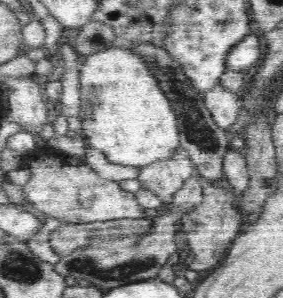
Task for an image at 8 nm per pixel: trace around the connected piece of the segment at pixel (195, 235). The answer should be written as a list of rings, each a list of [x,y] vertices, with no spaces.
[[[206,184],[204,186],[204,202],[200,202],[199,205],[184,213],[178,227],[188,239],[189,260],[184,265],[190,270],[197,270],[197,272],[218,266],[228,254],[233,240],[242,232],[240,224],[242,224],[242,216],[234,208],[234,194],[222,190],[220,186]]]

